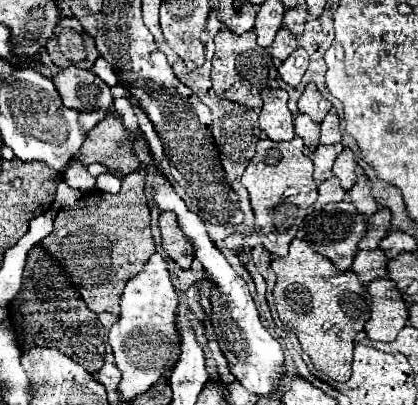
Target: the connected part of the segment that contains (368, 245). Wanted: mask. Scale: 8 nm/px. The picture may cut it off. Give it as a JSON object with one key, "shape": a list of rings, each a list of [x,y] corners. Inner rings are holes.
{"shape":[[[379,209],[367,219],[367,235],[359,241],[359,249],[377,249],[381,239],[391,231],[391,211]]]}

